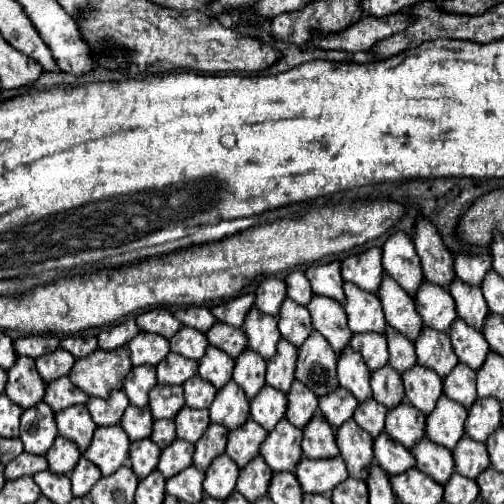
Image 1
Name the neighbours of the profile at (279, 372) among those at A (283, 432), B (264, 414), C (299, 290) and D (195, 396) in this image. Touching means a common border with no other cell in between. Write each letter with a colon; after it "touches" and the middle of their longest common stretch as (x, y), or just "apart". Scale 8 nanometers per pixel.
A: apart
B: touches (276, 389)
C: apart
D: apart

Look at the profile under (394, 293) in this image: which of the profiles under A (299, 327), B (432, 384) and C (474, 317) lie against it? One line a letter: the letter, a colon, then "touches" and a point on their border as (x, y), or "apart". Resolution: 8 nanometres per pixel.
A: apart
B: apart
C: apart

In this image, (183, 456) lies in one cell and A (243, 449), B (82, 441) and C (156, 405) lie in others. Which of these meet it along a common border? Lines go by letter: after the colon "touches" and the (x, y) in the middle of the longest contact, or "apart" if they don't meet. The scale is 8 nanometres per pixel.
A: apart
B: apart
C: apart

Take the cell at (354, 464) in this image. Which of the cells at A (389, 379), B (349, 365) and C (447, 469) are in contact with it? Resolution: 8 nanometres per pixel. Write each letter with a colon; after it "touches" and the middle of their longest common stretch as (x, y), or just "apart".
A: apart
B: apart
C: apart

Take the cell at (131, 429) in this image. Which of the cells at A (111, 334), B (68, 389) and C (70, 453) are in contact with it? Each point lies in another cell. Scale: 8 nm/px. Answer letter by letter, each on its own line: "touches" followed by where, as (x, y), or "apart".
A: apart
B: apart
C: apart

